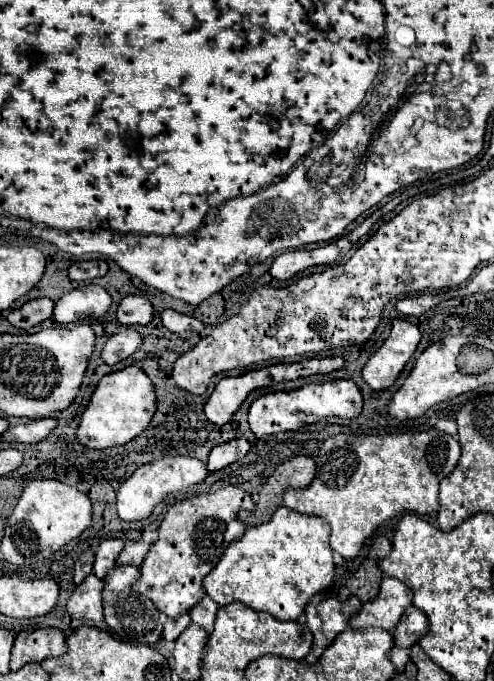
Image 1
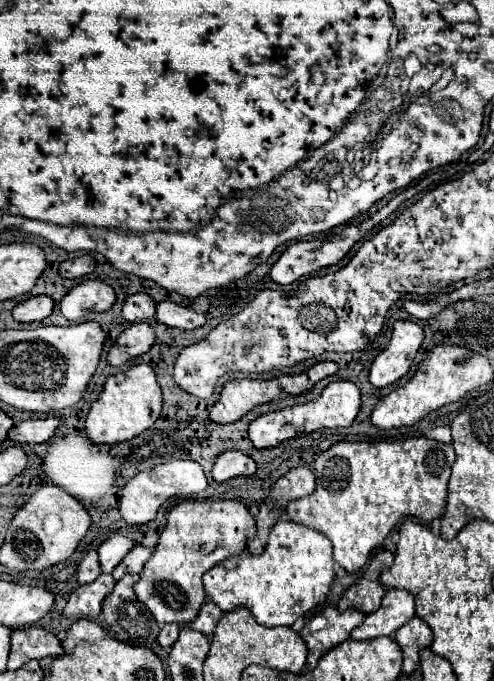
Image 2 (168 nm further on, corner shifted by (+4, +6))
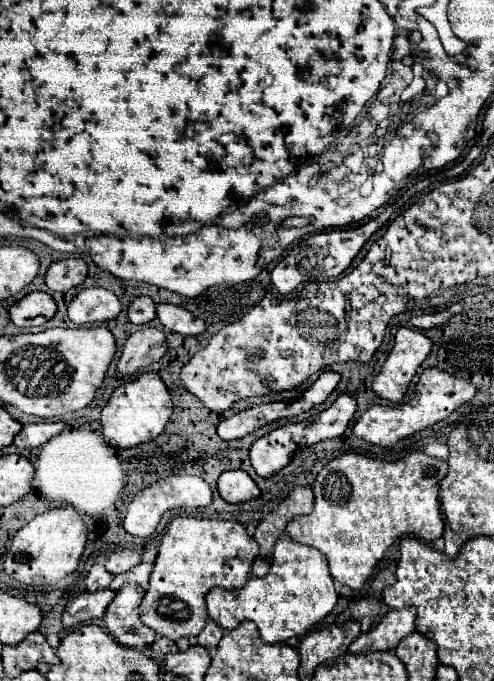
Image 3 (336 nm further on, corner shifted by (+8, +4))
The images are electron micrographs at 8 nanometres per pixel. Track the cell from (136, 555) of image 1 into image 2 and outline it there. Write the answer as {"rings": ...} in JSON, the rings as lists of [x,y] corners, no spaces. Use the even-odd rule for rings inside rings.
{"rings":[[[135,544],[133,548],[131,548],[131,552],[121,560],[121,564],[113,570],[113,578],[115,580],[121,580],[121,576],[125,576],[125,574],[139,574],[141,572],[141,568],[145,566],[145,560],[149,560],[149,556],[151,556],[151,548],[147,548],[147,546],[141,546],[141,544]]]}

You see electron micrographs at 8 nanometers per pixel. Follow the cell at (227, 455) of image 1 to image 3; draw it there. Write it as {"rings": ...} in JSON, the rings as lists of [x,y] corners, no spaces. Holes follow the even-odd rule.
{"rings":[[[229,470],[221,474],[217,488],[223,500],[229,504],[243,504],[261,496],[261,490],[251,480],[251,476],[241,470]]]}

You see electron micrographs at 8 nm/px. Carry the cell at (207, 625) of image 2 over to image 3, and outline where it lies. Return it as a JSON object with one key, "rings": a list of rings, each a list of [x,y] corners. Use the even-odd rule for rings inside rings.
{"rings":[[[209,620],[207,626],[203,628],[203,632],[197,636],[197,642],[199,642],[199,646],[203,646],[203,648],[215,650],[223,634],[225,634],[225,632],[223,632],[223,630],[213,622],[213,620]]]}

